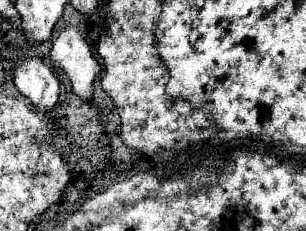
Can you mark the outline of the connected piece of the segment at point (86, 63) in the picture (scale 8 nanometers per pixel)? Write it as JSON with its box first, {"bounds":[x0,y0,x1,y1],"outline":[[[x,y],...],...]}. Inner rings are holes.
{"bounds":[50,25,102,101],"outline":[[[68,25],[52,45],[50,59],[68,75],[72,81],[72,91],[84,101],[92,101],[92,83],[100,75],[102,67],[92,57],[88,43],[82,33]]]}

